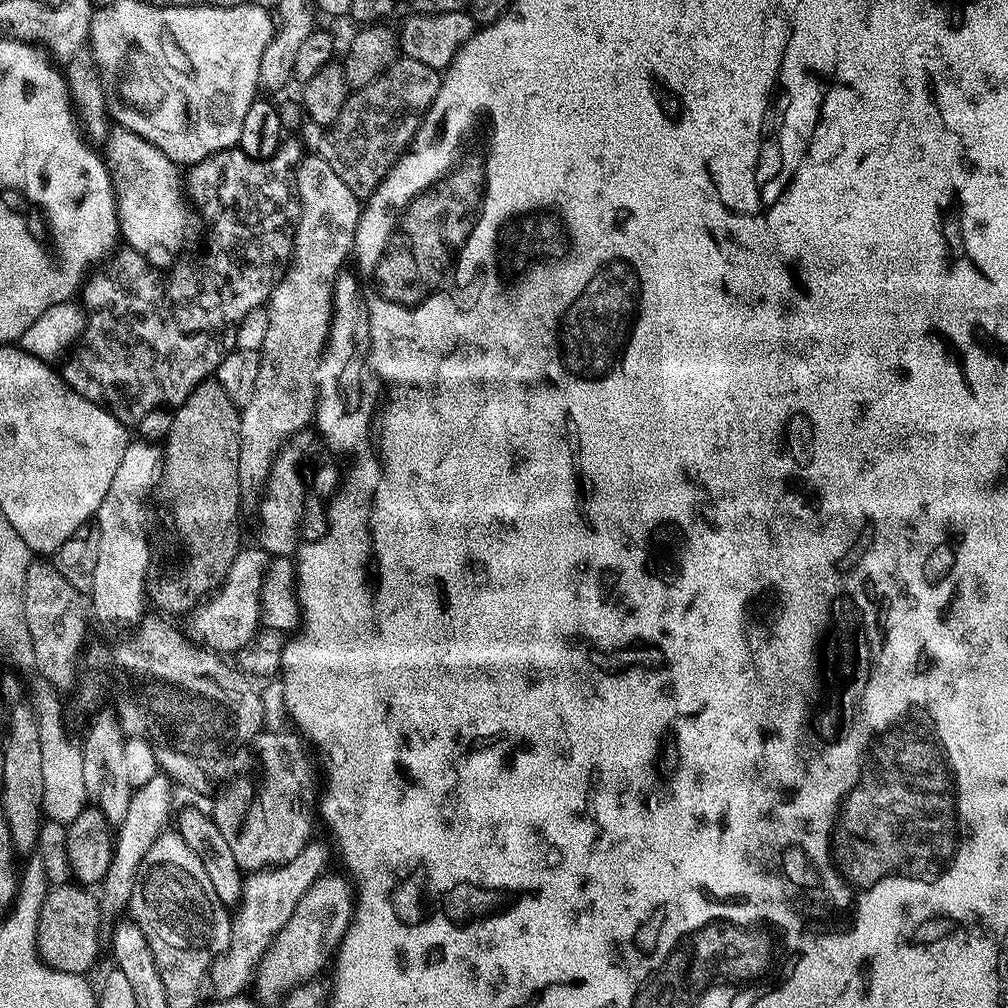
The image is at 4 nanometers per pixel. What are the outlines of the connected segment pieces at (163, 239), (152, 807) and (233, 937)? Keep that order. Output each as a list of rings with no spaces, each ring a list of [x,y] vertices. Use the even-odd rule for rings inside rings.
[[[119,126],[113,127],[113,129],[104,148],[102,147],[102,159],[105,167],[108,168],[108,177],[112,180],[112,193],[116,195],[116,219],[119,235],[127,247],[142,254],[153,268],[171,269],[177,263],[176,255],[179,254],[180,247],[184,244],[184,231],[188,228],[188,213],[190,216],[190,208],[187,203],[176,206],[176,202],[174,202],[176,200],[174,196],[186,198],[185,193],[176,189],[176,184],[174,184],[174,180],[181,179],[181,169],[170,158],[166,158],[166,154],[162,154],[162,150],[158,150],[156,146],[146,142],[146,138]]]
[[[157,774],[146,786],[135,789],[128,803],[124,820],[118,825],[121,840],[114,844],[112,861],[102,881],[104,892],[99,893],[99,910],[105,918],[112,918],[118,912],[127,909],[128,900],[132,897],[132,882],[136,879],[136,868],[139,866],[144,851],[152,845],[152,841],[169,827],[168,815],[172,812],[172,792],[167,788],[165,777]]]
[[[310,842],[290,862],[278,868],[268,868],[263,872],[253,872],[244,876],[244,888],[240,891],[240,903],[235,905],[230,930],[230,943],[226,950],[213,960],[208,967],[206,988],[212,991],[212,1000],[234,1000],[241,995],[244,987],[251,985],[254,971],[260,963],[264,951],[271,946],[272,940],[290,922],[294,906],[310,890],[310,886],[319,876],[325,875],[324,862],[328,858],[323,846]]]

